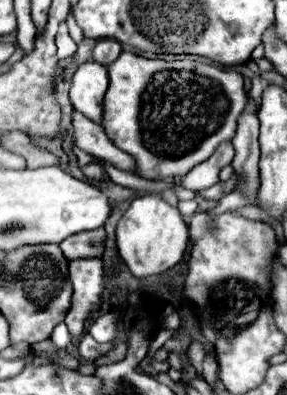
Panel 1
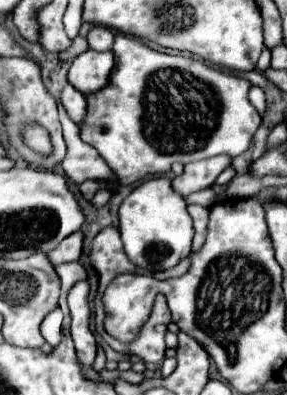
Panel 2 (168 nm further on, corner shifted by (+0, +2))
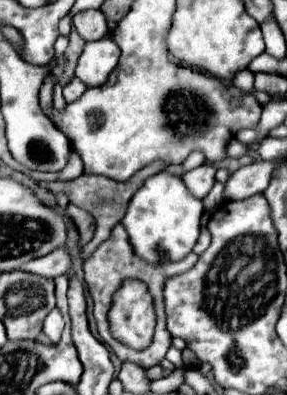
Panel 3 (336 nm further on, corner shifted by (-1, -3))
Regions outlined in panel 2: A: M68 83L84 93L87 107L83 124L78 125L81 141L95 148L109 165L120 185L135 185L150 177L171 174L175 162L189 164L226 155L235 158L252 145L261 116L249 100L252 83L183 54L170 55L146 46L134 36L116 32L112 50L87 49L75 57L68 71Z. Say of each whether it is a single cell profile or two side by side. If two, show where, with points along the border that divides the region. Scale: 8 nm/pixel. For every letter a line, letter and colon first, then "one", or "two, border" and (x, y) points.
A: two, border (112, 50), (113, 64), (108, 75), (108, 81), (100, 89), (84, 93)

